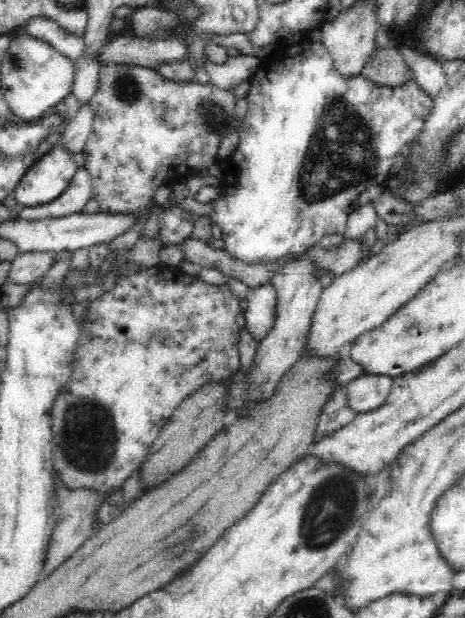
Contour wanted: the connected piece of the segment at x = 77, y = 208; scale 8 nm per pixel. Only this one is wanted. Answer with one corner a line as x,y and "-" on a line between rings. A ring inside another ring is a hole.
78,166
70,184
58,198
40,206
20,206
17,218
34,222
40,218
58,218
80,212
91,198
92,187
90,173
84,166

